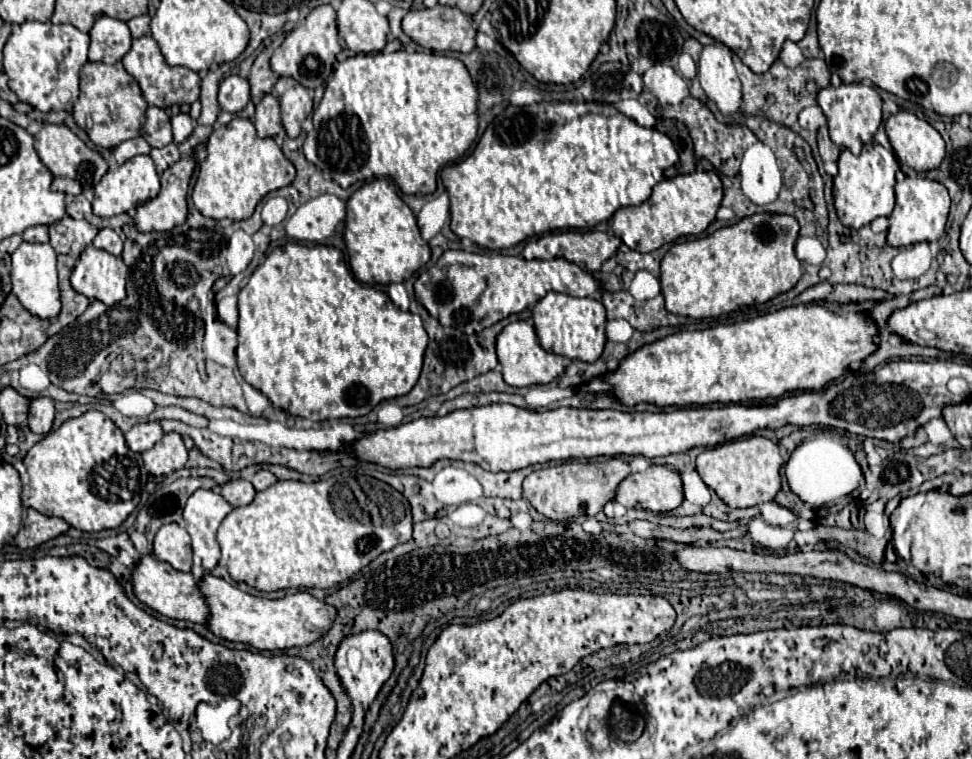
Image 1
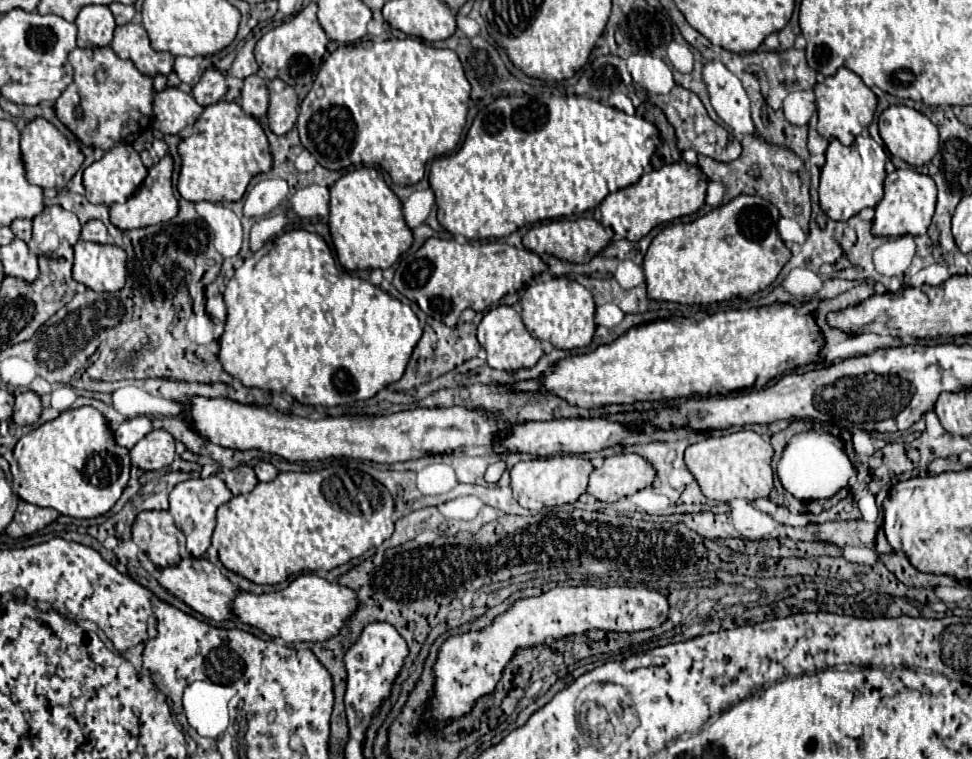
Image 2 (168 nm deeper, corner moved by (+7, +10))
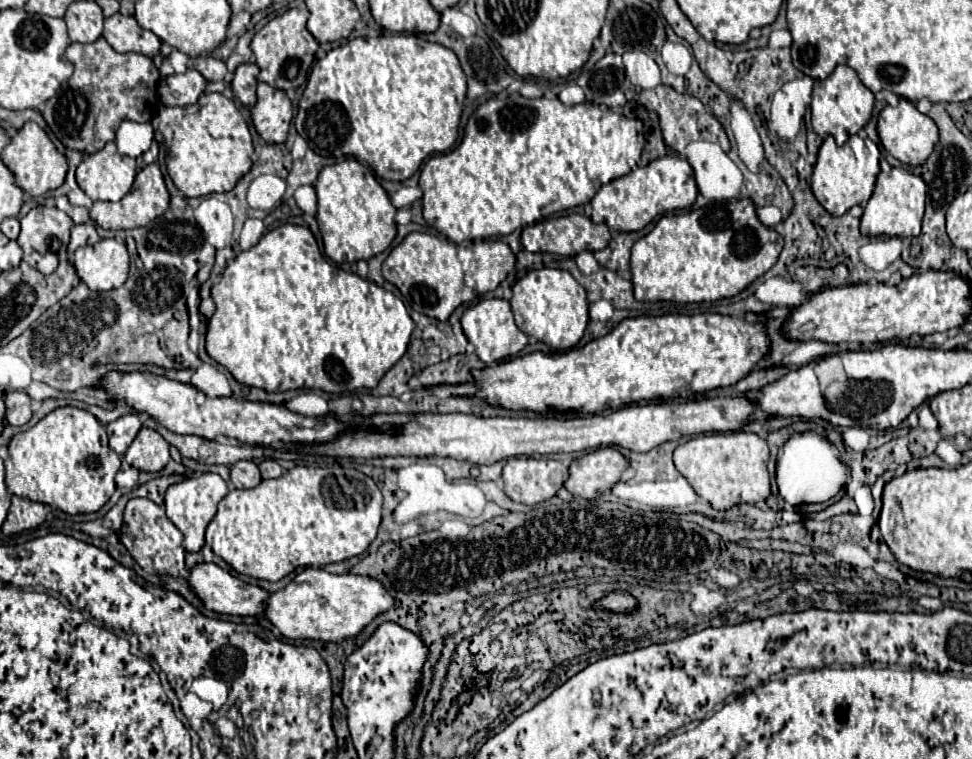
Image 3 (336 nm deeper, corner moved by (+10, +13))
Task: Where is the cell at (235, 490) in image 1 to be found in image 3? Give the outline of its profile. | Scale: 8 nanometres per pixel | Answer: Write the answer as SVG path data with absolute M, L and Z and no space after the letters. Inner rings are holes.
M241 460L235 466L231 466L231 484L235 488L255 488L261 482L261 474L255 462Z

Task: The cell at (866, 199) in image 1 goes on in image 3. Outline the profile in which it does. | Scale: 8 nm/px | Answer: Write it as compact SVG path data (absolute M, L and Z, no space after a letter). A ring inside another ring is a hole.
M855 134L843 146L837 146L835 140L827 136L819 148L819 156L813 166L813 176L811 176L811 190L815 198L833 216L843 216L855 204L865 206L865 202L873 194L875 178L880 172L880 159L878 145L871 142L869 138L863 140Z

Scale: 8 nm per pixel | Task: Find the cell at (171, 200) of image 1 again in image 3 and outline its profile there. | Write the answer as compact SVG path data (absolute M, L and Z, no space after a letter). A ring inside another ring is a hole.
M153 162L153 164L147 164L143 170L139 170L131 192L125 198L121 198L119 202L93 202L89 216L103 230L127 230L127 228L145 226L147 222L155 220L159 214L163 214L167 206L169 206L169 192L165 188L159 164Z

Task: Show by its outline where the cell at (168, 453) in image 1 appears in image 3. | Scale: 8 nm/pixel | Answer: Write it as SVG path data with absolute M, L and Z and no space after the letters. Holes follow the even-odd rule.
M141 428L125 452L125 460L139 472L159 472L167 466L171 456L169 446L161 434L155 434L155 430L149 428Z

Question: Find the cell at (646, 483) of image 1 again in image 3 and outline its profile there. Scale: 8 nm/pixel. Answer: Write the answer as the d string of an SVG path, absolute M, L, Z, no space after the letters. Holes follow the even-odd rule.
M599 448L571 462L569 478L563 486L573 496L593 500L611 490L611 486L621 480L621 472L625 470L625 466L627 458L623 458L619 450Z

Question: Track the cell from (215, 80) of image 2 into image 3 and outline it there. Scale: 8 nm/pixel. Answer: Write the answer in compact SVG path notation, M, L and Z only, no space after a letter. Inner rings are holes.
M197 70L185 74L171 74L159 84L159 100L165 106L189 106L199 100L207 80Z

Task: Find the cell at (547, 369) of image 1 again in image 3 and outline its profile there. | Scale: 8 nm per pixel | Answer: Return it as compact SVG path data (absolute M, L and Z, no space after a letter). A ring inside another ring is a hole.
M485 298L485 300L479 300L475 306L469 306L461 316L461 328L463 328L469 344L473 344L475 354L485 364L507 360L511 356L519 354L527 344L527 336L517 328L509 302L503 298Z

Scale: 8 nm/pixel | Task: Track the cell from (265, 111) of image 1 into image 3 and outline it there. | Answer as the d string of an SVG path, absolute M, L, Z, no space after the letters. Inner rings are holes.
M241 64L235 70L231 86L233 86L233 94L235 94L237 102L241 102L243 106L253 106L255 104L255 98L257 98L257 94L255 94L257 74L259 74L257 64Z

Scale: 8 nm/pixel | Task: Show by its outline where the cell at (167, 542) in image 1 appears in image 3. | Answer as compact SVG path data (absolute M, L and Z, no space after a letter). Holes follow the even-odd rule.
M131 498L125 506L125 518L121 528L121 542L133 560L149 574L161 576L179 576L186 568L186 551L182 547L183 534L181 530L167 518L165 508L151 502L149 498Z

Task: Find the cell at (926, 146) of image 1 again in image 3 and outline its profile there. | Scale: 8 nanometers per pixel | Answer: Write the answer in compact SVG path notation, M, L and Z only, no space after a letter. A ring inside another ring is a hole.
M901 100L899 106L885 106L879 114L877 132L879 132L883 148L893 158L897 158L899 162L909 164L909 166L921 166L929 158L929 154L933 152L933 148L939 140L937 124L927 114L921 114L909 100Z

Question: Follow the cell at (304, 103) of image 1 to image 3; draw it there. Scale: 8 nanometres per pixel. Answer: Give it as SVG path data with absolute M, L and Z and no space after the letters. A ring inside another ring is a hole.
M265 82L257 84L257 104L251 110L251 120L257 134L267 144L281 144L287 140L287 132L293 118L291 100L283 90L275 90Z

